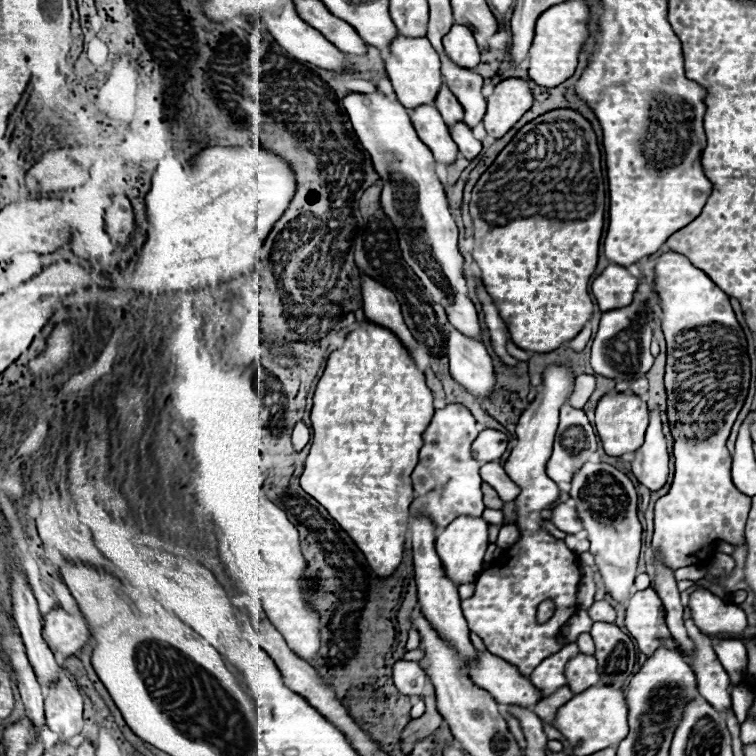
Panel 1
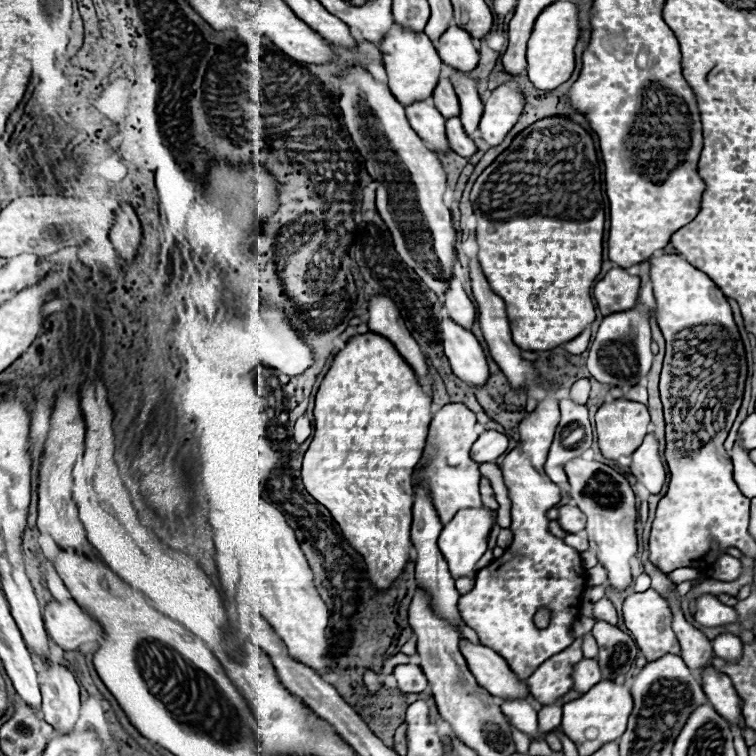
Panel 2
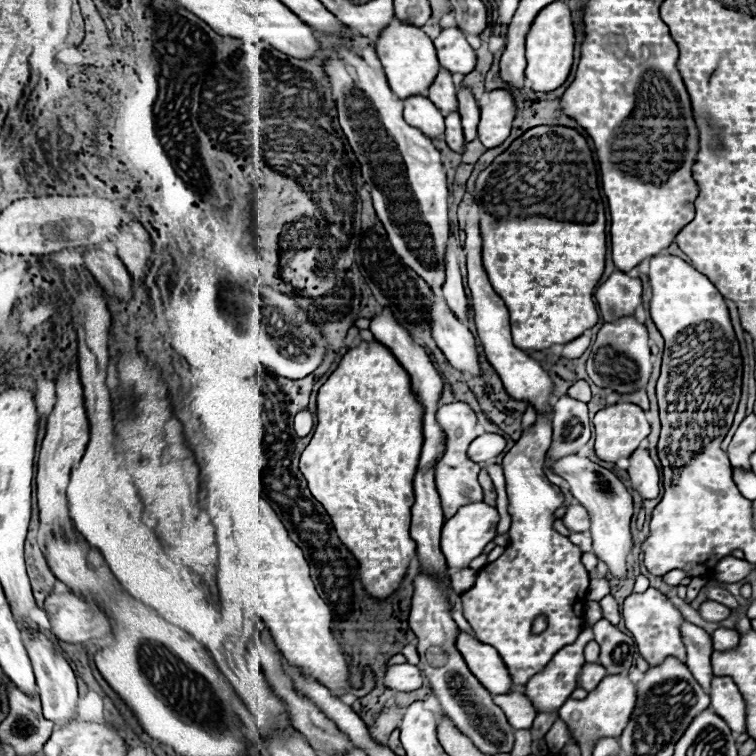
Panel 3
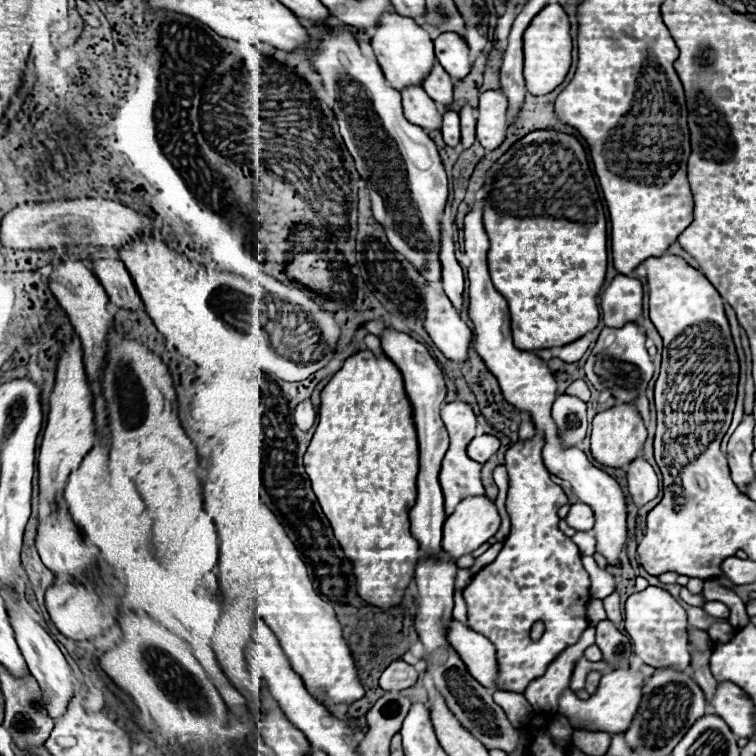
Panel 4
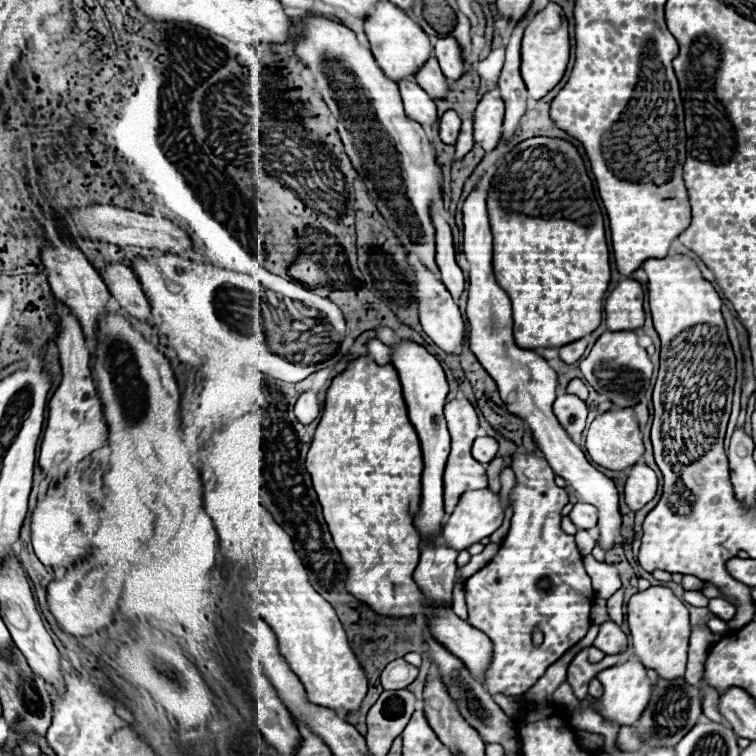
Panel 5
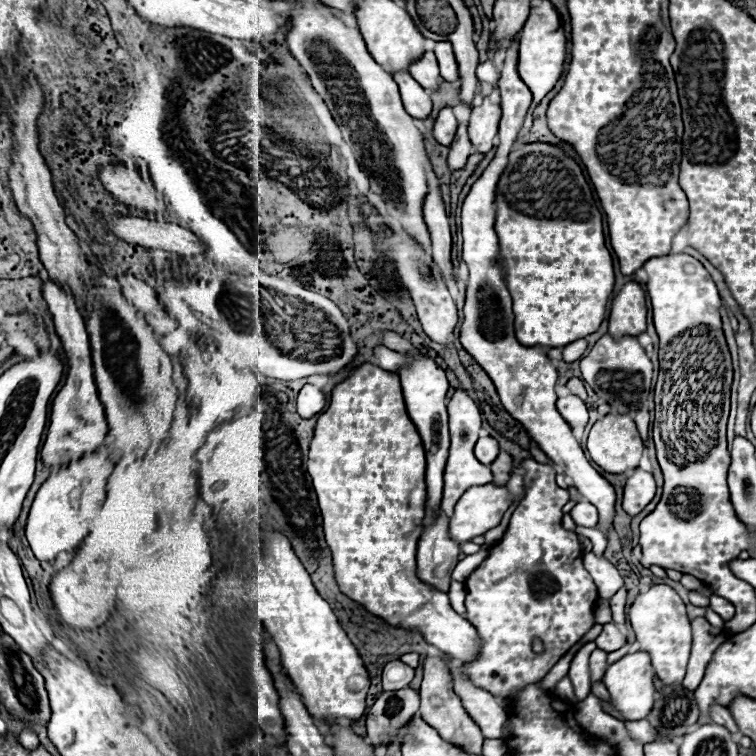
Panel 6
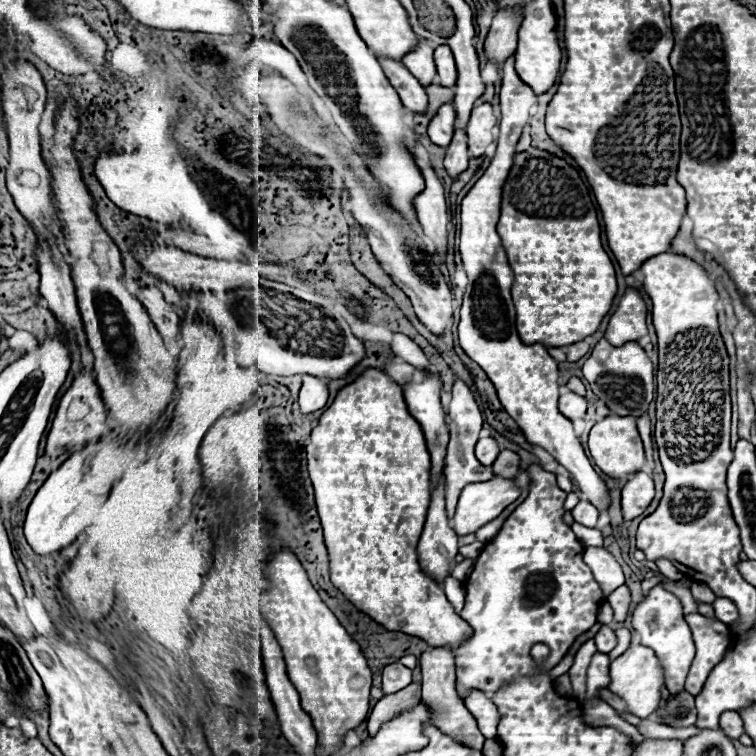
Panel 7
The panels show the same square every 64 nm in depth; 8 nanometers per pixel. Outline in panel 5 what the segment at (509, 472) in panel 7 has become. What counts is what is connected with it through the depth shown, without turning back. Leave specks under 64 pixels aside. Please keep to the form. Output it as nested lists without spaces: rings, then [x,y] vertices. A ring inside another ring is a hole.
[[[496,456],[490,464],[488,464],[488,468],[486,468],[486,472],[488,472],[488,488],[492,490],[492,492],[498,492],[500,490],[500,472],[506,468],[506,460],[502,458],[502,456]]]

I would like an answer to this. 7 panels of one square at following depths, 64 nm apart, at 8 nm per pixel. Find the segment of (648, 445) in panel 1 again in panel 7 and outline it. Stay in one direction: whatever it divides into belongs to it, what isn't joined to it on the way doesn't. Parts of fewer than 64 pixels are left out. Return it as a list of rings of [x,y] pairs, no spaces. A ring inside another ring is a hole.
[[[636,472],[622,488],[622,518],[626,522],[640,516],[654,498],[654,482],[648,474]]]

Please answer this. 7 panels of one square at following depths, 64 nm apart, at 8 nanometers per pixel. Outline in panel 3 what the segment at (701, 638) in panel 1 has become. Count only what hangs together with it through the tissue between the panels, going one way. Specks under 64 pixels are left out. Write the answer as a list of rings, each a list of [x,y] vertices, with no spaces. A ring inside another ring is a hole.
[[[714,678],[710,708],[730,724],[734,732],[746,732],[746,702],[730,678]]]

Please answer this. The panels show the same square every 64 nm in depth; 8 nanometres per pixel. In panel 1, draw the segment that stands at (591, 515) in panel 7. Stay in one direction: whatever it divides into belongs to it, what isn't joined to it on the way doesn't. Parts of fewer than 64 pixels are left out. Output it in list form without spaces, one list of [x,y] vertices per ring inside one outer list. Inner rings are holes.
[[[558,504],[554,508],[554,514],[552,514],[552,522],[566,534],[576,534],[582,530],[582,522],[578,520],[578,514],[576,514],[576,508],[570,508],[566,504]]]

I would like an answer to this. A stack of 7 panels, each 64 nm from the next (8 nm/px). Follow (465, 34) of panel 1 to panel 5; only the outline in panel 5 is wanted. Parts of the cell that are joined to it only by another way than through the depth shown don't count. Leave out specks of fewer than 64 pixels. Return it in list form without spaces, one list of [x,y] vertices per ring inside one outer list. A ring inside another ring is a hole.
[[[440,38],[436,42],[436,58],[440,62],[442,74],[448,80],[458,80],[464,74],[462,52],[460,52],[460,46],[454,38]]]

